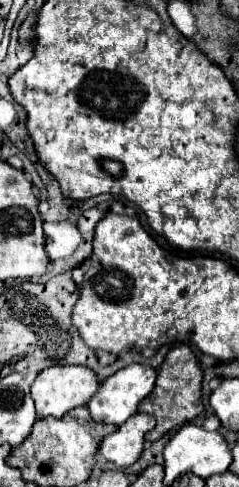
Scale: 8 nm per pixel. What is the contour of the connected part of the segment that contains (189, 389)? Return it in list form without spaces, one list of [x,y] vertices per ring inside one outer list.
[[[188,344],[176,346],[168,352],[164,364],[158,370],[158,384],[154,386],[154,392],[142,400],[138,412],[146,412],[156,416],[156,428],[152,428],[146,434],[148,442],[160,440],[168,430],[200,416],[204,412],[204,404],[202,404],[202,370],[196,362],[194,352],[190,350]]]

